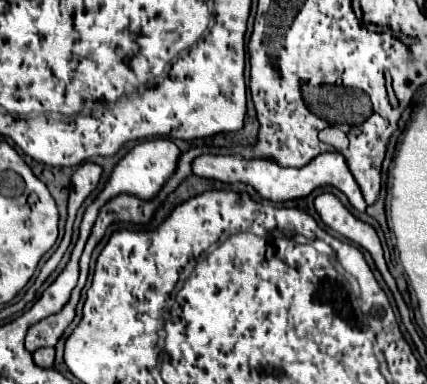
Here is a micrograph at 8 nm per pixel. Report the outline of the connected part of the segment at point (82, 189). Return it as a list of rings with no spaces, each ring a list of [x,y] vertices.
[[[84,162],[78,166],[78,170],[70,178],[70,198],[68,198],[68,222],[66,222],[66,238],[72,234],[72,222],[76,216],[76,210],[82,206],[86,196],[96,188],[100,180],[102,168],[94,162]]]

